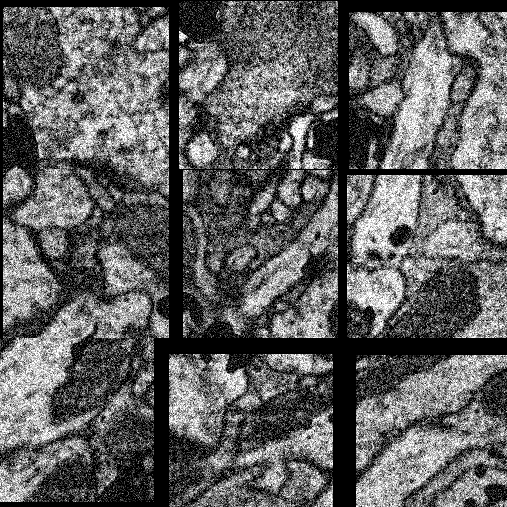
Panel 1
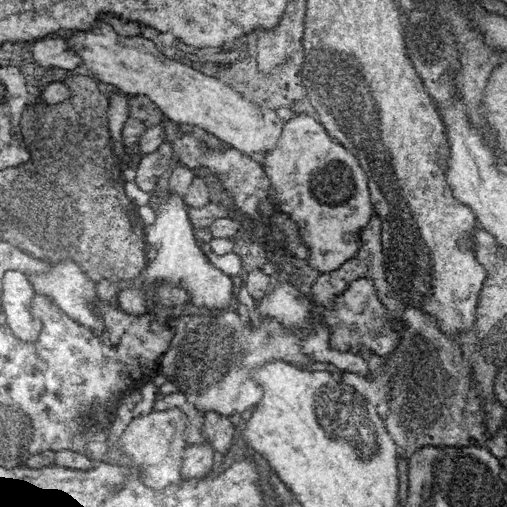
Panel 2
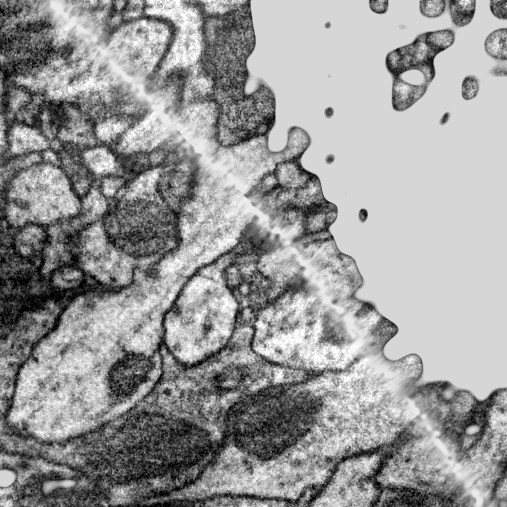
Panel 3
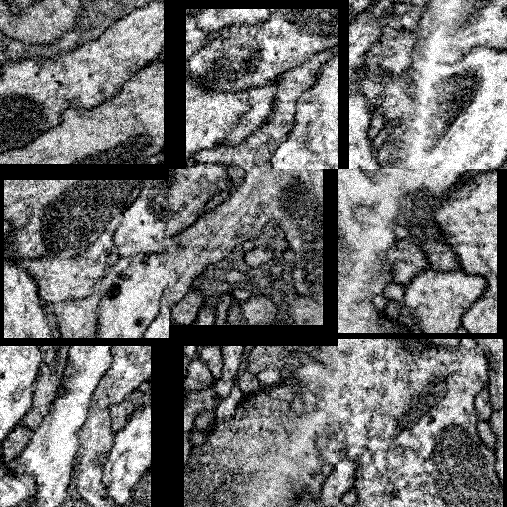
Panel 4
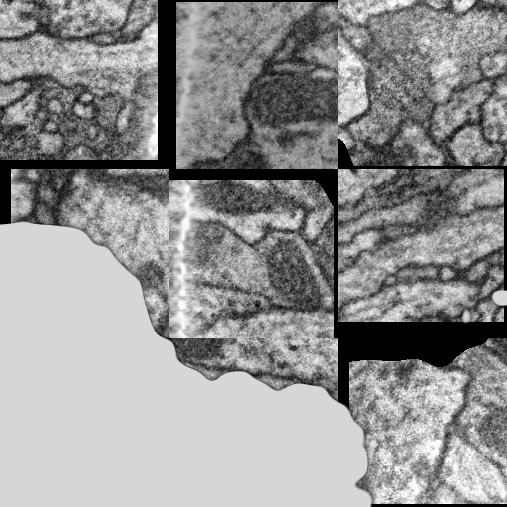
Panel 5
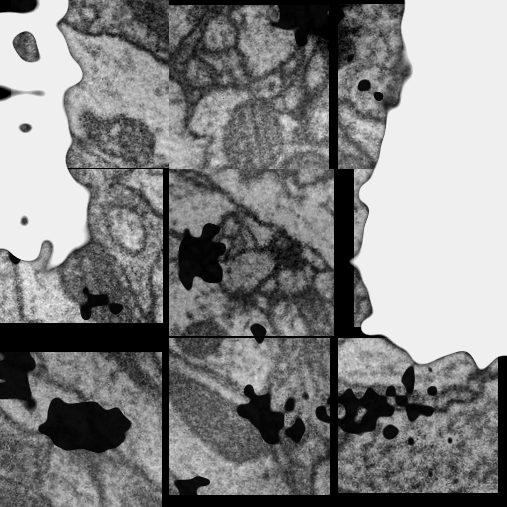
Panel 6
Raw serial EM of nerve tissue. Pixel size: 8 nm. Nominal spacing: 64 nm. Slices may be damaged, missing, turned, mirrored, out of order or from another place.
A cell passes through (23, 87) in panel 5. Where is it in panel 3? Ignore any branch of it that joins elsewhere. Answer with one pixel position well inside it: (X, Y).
(290, 176)

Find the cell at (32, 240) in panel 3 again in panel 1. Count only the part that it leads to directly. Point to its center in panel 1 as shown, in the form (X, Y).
(57, 246)

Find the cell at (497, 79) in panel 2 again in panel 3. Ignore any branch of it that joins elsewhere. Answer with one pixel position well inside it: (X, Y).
(432, 466)

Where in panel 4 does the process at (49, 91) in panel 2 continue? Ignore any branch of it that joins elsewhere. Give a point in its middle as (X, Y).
(300, 171)

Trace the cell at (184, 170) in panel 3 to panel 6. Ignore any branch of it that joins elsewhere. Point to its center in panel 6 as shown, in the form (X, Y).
(311, 172)

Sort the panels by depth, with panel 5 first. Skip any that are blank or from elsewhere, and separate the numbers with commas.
5, 4, 1, 2, 6, 3

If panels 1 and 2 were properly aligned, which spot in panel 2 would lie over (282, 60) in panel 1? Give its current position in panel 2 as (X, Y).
(67, 195)

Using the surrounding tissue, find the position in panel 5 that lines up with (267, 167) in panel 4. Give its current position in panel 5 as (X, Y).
(149, 10)

